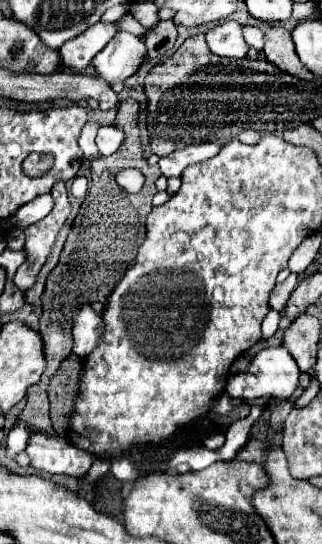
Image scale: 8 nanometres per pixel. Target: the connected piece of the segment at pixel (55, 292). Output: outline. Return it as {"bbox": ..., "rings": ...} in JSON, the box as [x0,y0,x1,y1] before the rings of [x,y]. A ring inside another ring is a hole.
{"bbox":[17,99,157,433],"rings":[[[135,99],[119,101],[113,127],[125,133],[125,141],[113,155],[91,161],[91,185],[93,187],[89,189],[79,209],[79,215],[73,221],[71,233],[65,241],[57,267],[47,277],[45,293],[41,297],[43,315],[39,321],[39,333],[43,339],[43,353],[45,353],[47,369],[41,381],[27,389],[27,405],[23,413],[17,417],[17,421],[27,421],[31,431],[47,431],[47,433],[53,431],[51,419],[49,419],[49,395],[47,395],[49,379],[47,377],[51,377],[59,369],[63,359],[71,353],[73,319],[77,317],[77,313],[81,311],[85,303],[107,301],[107,297],[111,295],[119,279],[135,261],[135,253],[145,239],[145,219],[153,207],[151,199],[157,193],[157,189],[155,189],[155,177],[151,177],[153,175],[151,167],[143,159],[143,149],[139,141],[139,129],[137,129],[137,113],[139,113],[139,103]],[[125,167],[143,169],[147,181],[139,193],[127,193],[123,187],[119,187],[115,177],[117,177],[117,171]]]}

